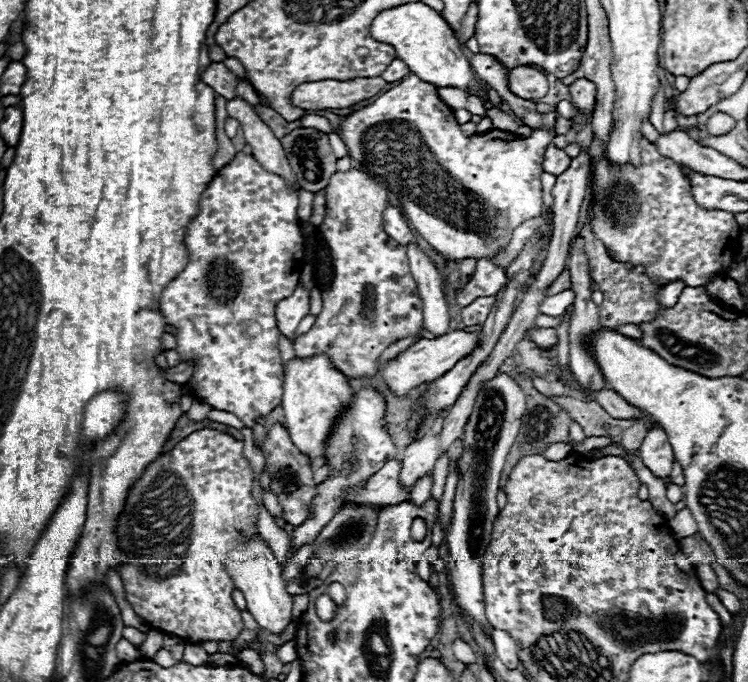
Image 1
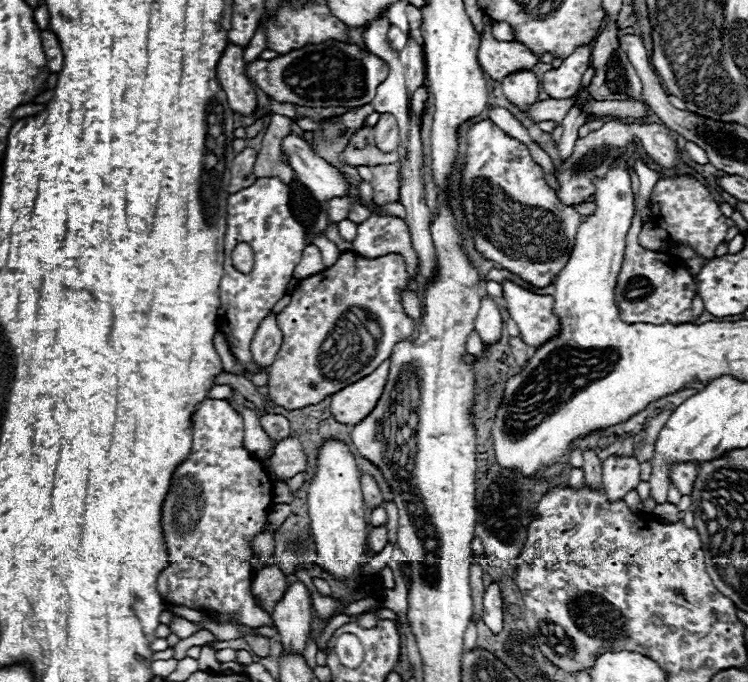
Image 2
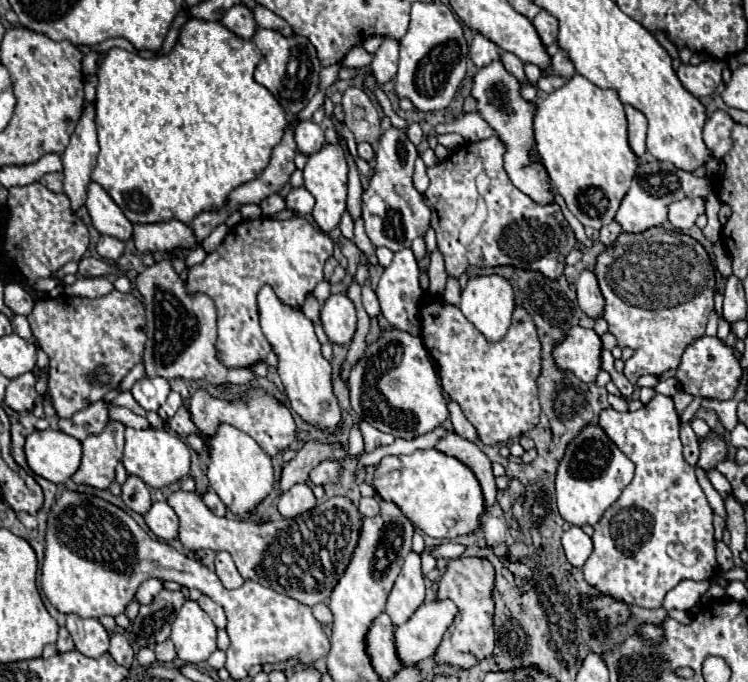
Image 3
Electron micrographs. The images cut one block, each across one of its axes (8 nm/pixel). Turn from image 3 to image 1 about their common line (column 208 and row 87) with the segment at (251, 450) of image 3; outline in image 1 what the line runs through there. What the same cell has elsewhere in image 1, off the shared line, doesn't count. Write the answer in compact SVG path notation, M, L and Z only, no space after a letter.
M422 2L402 4L390 10L380 12L370 26L370 34L386 44L392 44L396 48L396 56L404 60L412 74L416 74L420 80L434 84L436 88L464 88L480 92L478 76L474 74L468 58L458 46L454 30L448 26L448 22L430 6Z

